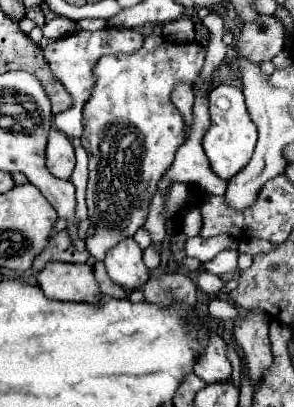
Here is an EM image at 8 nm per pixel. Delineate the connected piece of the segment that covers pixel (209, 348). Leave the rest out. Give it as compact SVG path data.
M212 331L208 335L208 343L204 351L200 351L194 373L204 379L206 383L218 383L218 381L230 381L232 377L232 365L226 357L226 343L218 333Z

